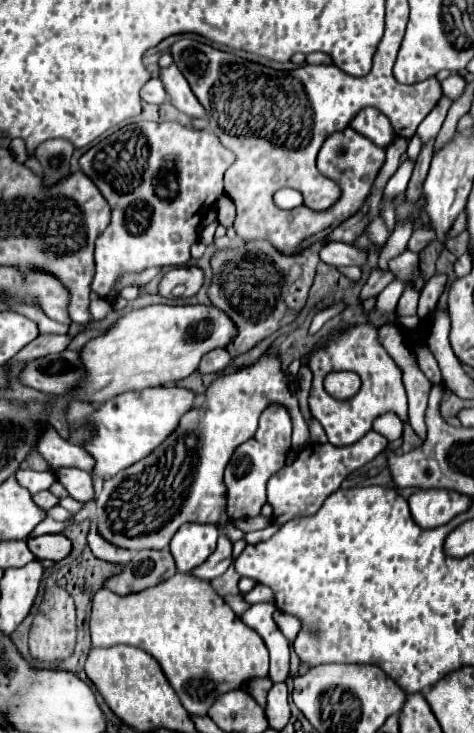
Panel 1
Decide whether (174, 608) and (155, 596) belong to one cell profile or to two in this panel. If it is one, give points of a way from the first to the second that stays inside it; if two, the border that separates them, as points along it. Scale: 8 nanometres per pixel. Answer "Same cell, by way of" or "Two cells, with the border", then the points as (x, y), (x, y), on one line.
Same cell, by way of (168, 598)

